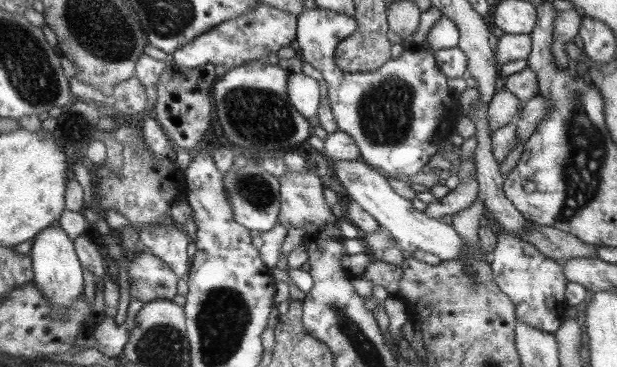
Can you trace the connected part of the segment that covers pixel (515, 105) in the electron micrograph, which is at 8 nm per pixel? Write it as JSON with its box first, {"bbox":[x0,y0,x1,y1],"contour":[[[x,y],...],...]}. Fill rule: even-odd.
{"bbox":[486,89,521,135],"contour":[[[503,89],[499,93],[495,93],[486,112],[491,135],[513,122],[519,114],[521,106],[520,100],[510,90]]]}

